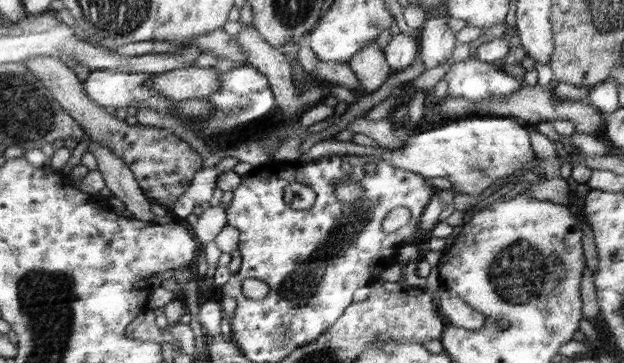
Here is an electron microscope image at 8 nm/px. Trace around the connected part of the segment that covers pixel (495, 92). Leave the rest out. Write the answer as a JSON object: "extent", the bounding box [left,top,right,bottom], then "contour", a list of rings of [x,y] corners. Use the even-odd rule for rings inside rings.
{"extent":[445,57,524,103],"contour":[[[473,57],[454,63],[445,77],[449,96],[461,97],[472,103],[511,95],[524,85],[522,79],[508,75],[495,64]]]}

